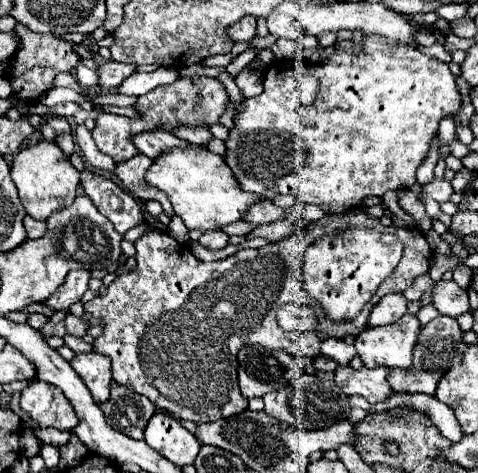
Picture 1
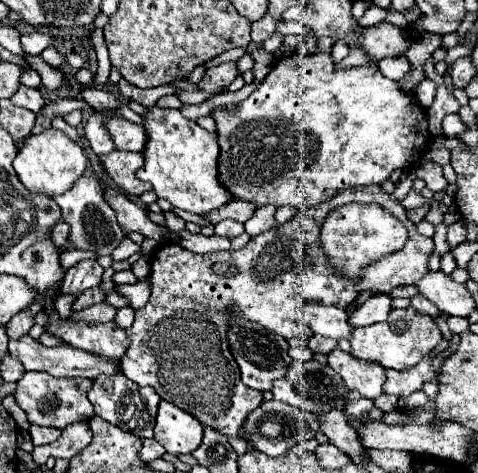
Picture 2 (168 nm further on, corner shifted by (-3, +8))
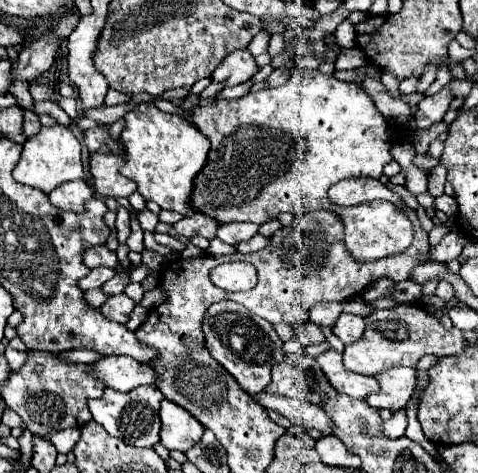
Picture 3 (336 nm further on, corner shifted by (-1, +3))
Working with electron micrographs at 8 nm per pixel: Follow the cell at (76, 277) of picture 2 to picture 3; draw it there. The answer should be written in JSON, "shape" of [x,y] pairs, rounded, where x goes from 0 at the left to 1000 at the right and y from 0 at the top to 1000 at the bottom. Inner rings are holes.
{"shape":[[[201,564],[201,569],[192,569],[180,586],[172,586],[167,594],[163,594],[163,607],[172,611],[172,615],[184,615],[184,611],[197,611],[197,607],[213,607],[226,590],[234,590],[243,581],[243,573],[238,569],[230,569],[230,564]]]}

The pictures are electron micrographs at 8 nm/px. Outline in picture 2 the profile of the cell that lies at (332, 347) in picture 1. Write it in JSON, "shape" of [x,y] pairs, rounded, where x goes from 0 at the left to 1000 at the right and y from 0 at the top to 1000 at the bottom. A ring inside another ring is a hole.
{"shape":[[[640,643],[628,660],[632,677],[653,693],[657,706],[674,706],[699,719],[732,715],[732,685],[724,655],[707,647],[674,647],[674,643]]]}

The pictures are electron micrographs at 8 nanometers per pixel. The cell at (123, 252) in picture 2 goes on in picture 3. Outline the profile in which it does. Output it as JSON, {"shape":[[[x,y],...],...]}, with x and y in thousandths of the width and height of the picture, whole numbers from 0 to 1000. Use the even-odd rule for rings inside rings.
{"shape":[[[247,438],[247,459],[243,459],[243,484],[247,484],[247,514],[259,518],[268,497],[272,497],[272,450],[259,438]]]}

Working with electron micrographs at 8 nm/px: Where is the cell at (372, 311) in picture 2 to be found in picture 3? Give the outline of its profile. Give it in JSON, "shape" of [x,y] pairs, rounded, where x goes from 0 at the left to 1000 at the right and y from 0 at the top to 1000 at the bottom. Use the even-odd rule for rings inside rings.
{"shape":[[[715,662],[699,687],[699,708],[720,725],[732,729],[736,721],[753,717],[762,704],[762,670],[745,670],[745,666],[724,666]]]}

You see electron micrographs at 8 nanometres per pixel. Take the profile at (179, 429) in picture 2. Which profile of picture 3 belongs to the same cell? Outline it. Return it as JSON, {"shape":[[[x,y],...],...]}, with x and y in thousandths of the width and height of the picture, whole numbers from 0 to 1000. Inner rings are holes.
{"shape":[[[343,844],[335,860],[335,886],[339,886],[339,911],[335,911],[335,937],[347,949],[368,953],[393,953],[406,937],[418,932],[427,903],[414,894],[389,865],[364,856],[360,848]]]}

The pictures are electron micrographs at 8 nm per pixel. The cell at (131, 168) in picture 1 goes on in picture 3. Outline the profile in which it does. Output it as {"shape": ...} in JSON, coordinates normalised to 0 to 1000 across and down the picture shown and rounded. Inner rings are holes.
{"shape":[[[192,323],[188,328],[188,366],[201,404],[213,416],[268,416],[285,404],[280,383],[264,378],[251,366],[251,353],[264,345],[259,332],[234,323]]]}

